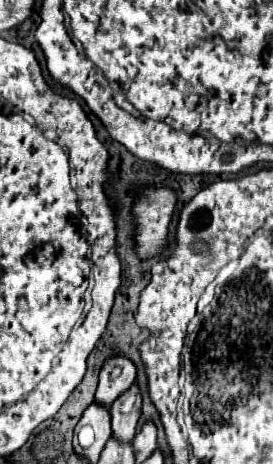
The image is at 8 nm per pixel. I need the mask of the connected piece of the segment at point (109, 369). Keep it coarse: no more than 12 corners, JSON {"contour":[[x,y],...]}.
{"contour":[[112,358],[100,372],[96,402],[110,408],[136,380],[136,366]]}

